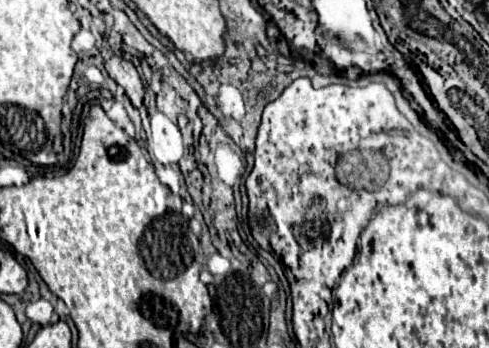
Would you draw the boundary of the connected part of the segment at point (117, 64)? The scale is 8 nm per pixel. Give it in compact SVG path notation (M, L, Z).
M113 55L111 59L105 61L105 69L107 69L109 77L125 89L125 93L131 99L133 107L139 109L143 105L145 89L143 89L143 83L141 83L141 77L139 77L135 65L131 61L123 59L123 57Z

